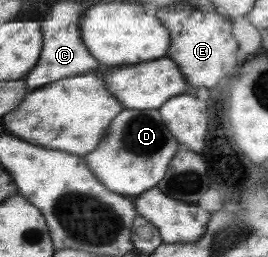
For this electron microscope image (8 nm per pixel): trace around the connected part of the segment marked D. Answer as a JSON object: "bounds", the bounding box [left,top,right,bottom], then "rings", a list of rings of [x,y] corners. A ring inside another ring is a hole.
{"bounds":[84,108,178,198],"rings":[[[124,108],[112,122],[103,142],[100,142],[100,148],[96,147],[96,152],[90,152],[84,157],[92,172],[108,189],[111,189],[112,192],[120,193],[124,197],[136,198],[143,195],[146,190],[154,188],[167,174],[168,168],[170,168],[170,160],[175,158],[176,148],[178,148],[176,139],[177,137],[170,131],[163,120],[162,114],[158,114],[158,110],[140,112],[140,110]]]}

